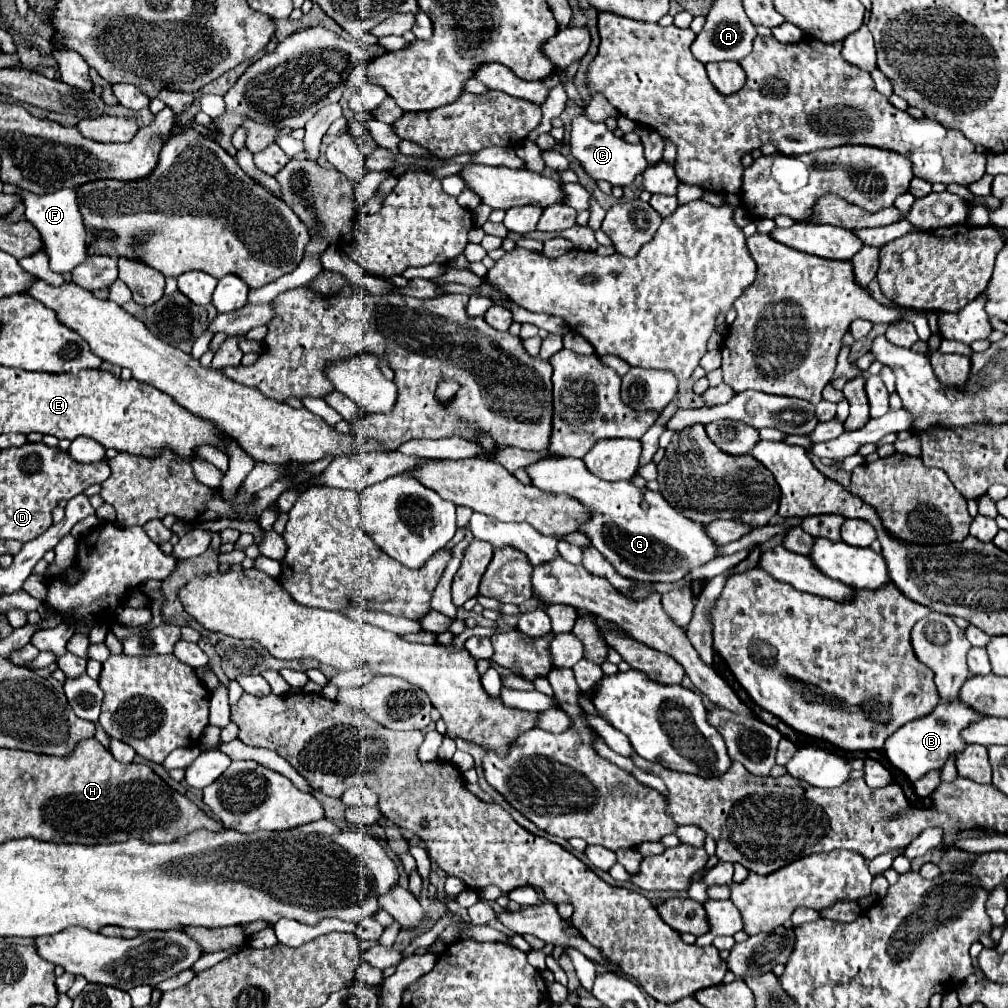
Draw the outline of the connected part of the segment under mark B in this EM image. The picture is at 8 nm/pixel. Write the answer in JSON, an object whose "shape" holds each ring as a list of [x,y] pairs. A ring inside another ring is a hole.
{"shape":[[[960,701],[940,703],[940,705],[936,705],[936,709],[930,715],[926,715],[914,723],[906,723],[906,727],[900,727],[894,735],[890,735],[890,739],[886,739],[886,743],[884,743],[886,761],[896,771],[906,775],[910,781],[918,781],[928,771],[940,769],[950,753],[960,753],[966,747],[966,743],[960,737],[960,731],[968,723],[972,723],[980,717],[982,715],[978,711],[966,707]]]}

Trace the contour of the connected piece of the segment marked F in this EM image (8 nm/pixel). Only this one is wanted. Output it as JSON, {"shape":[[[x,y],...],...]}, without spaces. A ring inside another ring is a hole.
{"shape":[[[4,184],[3,192],[20,194],[24,199],[26,219],[40,231],[42,241],[44,241],[44,249],[50,257],[50,269],[54,273],[70,275],[72,269],[78,267],[78,263],[82,263],[82,259],[88,257],[86,231],[84,231],[84,225],[82,225],[82,215],[78,211],[74,189],[60,189],[60,191],[50,193],[50,195],[36,195],[15,185]]]}

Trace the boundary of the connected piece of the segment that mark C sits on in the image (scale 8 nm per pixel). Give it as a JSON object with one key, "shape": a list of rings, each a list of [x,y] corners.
{"shape":[[[584,111],[576,117],[572,117],[572,131],[570,131],[570,151],[572,155],[582,163],[586,173],[598,181],[606,179],[612,185],[628,185],[634,181],[636,175],[640,175],[648,167],[648,159],[644,157],[642,143],[632,145],[624,139],[616,137],[604,123],[592,121]]]}

